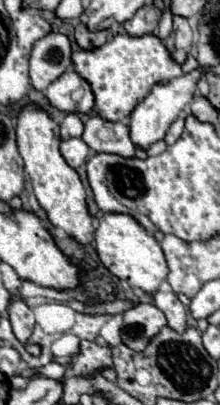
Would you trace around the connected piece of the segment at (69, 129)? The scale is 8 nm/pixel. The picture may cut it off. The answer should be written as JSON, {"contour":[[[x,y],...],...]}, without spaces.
{"contour":[[[66,114],[62,126],[60,126],[60,138],[62,140],[68,140],[68,138],[80,138],[82,136],[82,130],[84,130],[84,124],[82,120],[78,118],[78,114]]]}

